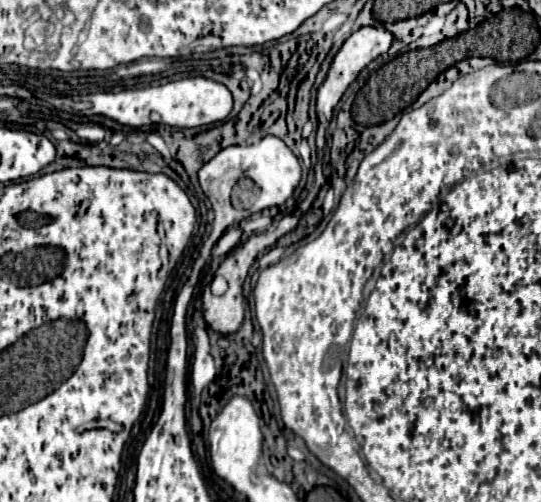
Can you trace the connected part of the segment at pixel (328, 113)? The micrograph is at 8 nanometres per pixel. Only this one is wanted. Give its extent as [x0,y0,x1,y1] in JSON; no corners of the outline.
[317,27,393,157]

